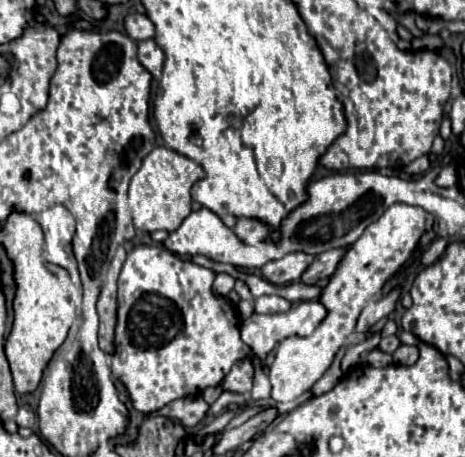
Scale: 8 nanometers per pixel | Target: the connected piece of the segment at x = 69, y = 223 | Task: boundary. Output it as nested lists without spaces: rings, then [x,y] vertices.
[[[53,206],[37,216],[43,234],[45,246],[71,246],[75,234],[75,218],[63,206]]]

